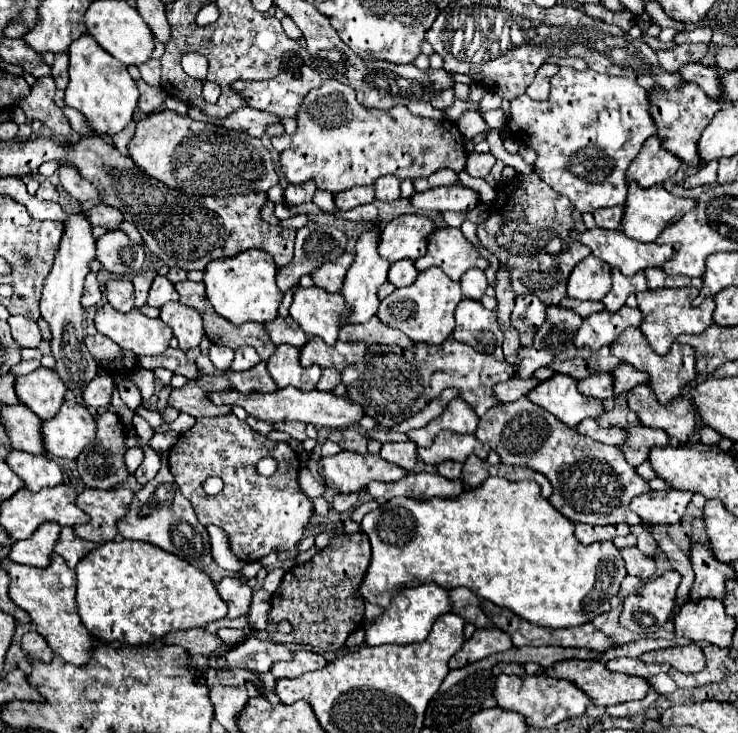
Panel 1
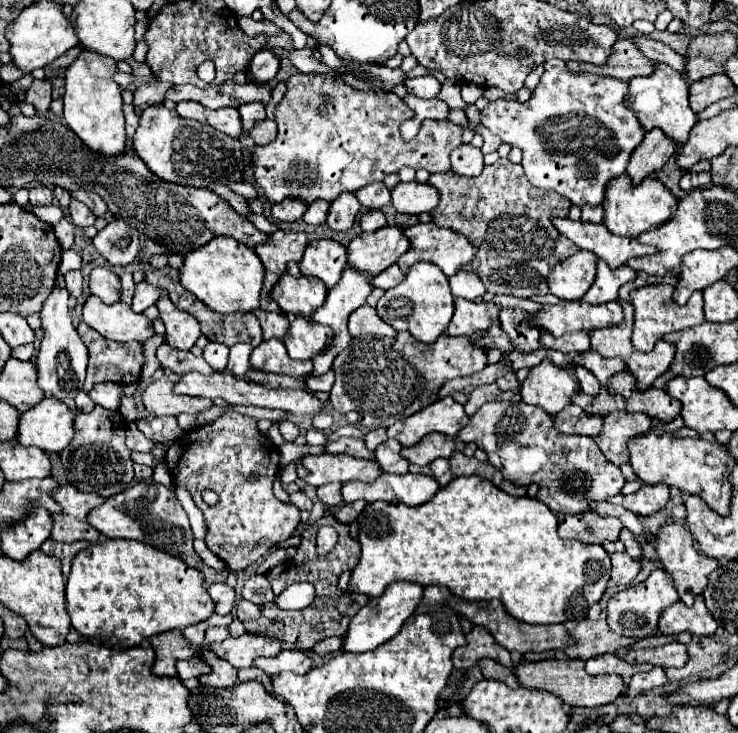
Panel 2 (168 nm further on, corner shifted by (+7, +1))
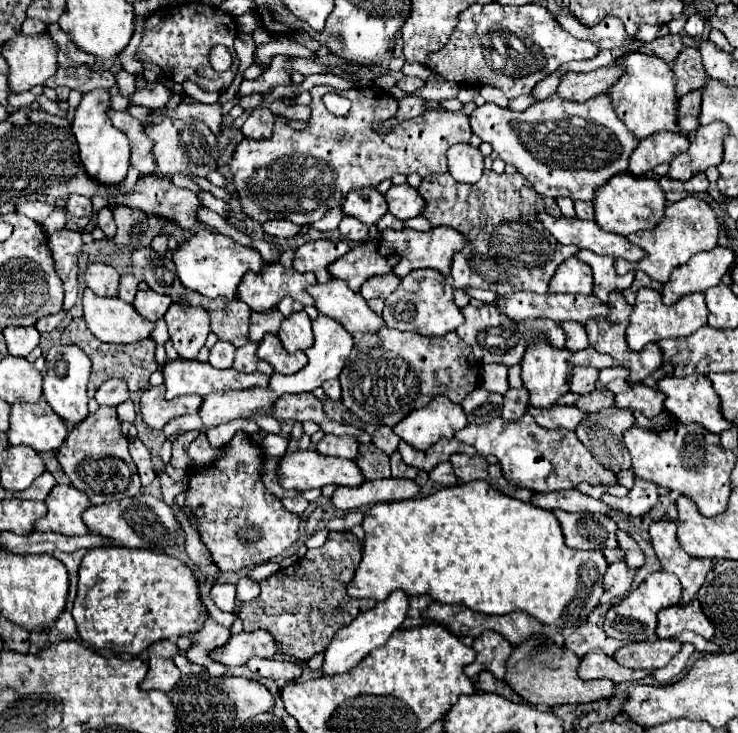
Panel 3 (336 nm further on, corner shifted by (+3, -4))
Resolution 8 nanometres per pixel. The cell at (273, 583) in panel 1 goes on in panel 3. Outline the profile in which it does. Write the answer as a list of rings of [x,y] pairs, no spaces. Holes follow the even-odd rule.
[[[248,576],[240,578],[240,580],[238,580],[238,584],[236,584],[236,598],[238,598],[240,602],[248,602],[248,600],[256,598],[256,594],[258,594],[258,592],[260,592],[258,582],[254,582],[254,580],[252,580],[252,578],[248,578]]]

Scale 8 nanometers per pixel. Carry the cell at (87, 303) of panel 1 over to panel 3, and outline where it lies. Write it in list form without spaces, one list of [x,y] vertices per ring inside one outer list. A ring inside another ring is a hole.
[[[60,230],[48,238],[56,274],[64,282],[64,308],[72,308],[78,300],[78,254],[82,248],[80,236],[82,234],[74,230]]]

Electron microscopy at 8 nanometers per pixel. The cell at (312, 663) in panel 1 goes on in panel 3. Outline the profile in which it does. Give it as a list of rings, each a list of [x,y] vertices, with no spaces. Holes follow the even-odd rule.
[[[250,658],[248,664],[250,672],[254,672],[256,676],[262,678],[274,678],[274,680],[296,680],[302,674],[302,668],[292,662],[292,660],[280,660],[280,658],[272,658],[272,660],[264,660],[264,658]]]

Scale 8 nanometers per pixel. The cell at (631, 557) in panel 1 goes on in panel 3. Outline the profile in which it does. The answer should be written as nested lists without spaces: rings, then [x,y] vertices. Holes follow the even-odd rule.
[[[614,562],[606,570],[602,586],[610,596],[622,598],[624,594],[630,592],[632,580],[634,580],[634,570],[630,570],[624,562]]]

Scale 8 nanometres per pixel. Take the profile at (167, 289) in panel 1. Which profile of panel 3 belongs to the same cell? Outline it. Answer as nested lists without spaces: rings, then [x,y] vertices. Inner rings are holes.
[[[146,290],[146,292],[138,292],[132,304],[144,318],[148,318],[150,322],[156,322],[166,314],[166,310],[172,304],[172,298],[164,296],[164,294],[156,294],[152,290]]]

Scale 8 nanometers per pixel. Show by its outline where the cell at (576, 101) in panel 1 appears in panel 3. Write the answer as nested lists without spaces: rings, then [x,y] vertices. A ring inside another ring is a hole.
[[[552,94],[548,100],[532,104],[524,112],[500,108],[496,104],[482,104],[470,114],[470,124],[472,132],[480,136],[484,142],[492,144],[494,152],[506,164],[514,164],[538,194],[550,198],[568,196],[572,200],[592,200],[596,188],[606,184],[614,174],[622,174],[628,170],[630,154],[638,146],[638,140],[632,138],[632,134],[628,134],[628,128],[612,110],[608,94],[598,94],[596,98],[590,98],[582,104],[564,102],[564,98],[556,98],[556,94]]]

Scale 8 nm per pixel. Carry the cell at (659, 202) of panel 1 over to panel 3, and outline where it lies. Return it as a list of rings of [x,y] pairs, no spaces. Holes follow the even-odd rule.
[[[624,172],[624,174],[612,176],[606,184],[596,188],[592,204],[594,204],[594,222],[602,230],[626,236],[626,234],[632,234],[638,230],[650,230],[652,226],[656,226],[656,222],[664,216],[666,198],[656,180],[646,176],[636,178],[634,174]]]

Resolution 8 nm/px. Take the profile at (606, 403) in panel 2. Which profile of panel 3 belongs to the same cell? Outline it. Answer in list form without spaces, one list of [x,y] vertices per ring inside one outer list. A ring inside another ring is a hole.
[[[592,390],[590,394],[582,394],[576,400],[576,408],[584,412],[598,412],[612,404],[614,404],[614,394],[610,390]]]

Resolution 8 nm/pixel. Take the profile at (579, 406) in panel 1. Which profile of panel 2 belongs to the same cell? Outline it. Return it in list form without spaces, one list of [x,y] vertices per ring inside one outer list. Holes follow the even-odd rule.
[[[548,359],[532,367],[520,387],[522,401],[542,407],[548,415],[558,415],[566,405],[572,403],[572,397],[578,393],[580,387],[576,373],[572,373],[572,365],[560,369]]]

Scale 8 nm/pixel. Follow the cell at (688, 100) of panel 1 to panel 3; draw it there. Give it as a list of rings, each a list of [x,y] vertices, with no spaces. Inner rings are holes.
[[[642,52],[624,54],[620,58],[620,64],[624,68],[624,74],[610,86],[608,96],[612,100],[618,118],[628,126],[628,130],[638,140],[660,130],[680,132],[676,126],[676,102],[678,102],[678,96],[674,92],[676,78],[670,66],[664,60]]]

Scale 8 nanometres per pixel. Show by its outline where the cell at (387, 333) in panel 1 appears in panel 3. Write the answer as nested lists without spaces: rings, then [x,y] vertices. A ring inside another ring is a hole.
[[[332,278],[326,284],[314,284],[306,288],[314,298],[314,306],[320,314],[338,320],[350,334],[370,332],[374,334],[382,324],[382,316],[372,312],[360,292],[352,292],[346,282]]]

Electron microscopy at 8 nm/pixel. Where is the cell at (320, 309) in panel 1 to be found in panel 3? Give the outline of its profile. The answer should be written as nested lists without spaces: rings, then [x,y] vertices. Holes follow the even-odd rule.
[[[272,262],[264,264],[260,274],[246,272],[236,288],[236,298],[248,304],[254,312],[276,308],[284,296],[290,296],[304,306],[314,306],[312,296],[306,292],[308,284],[316,284],[312,274],[300,274],[294,268],[284,268],[282,264]]]

